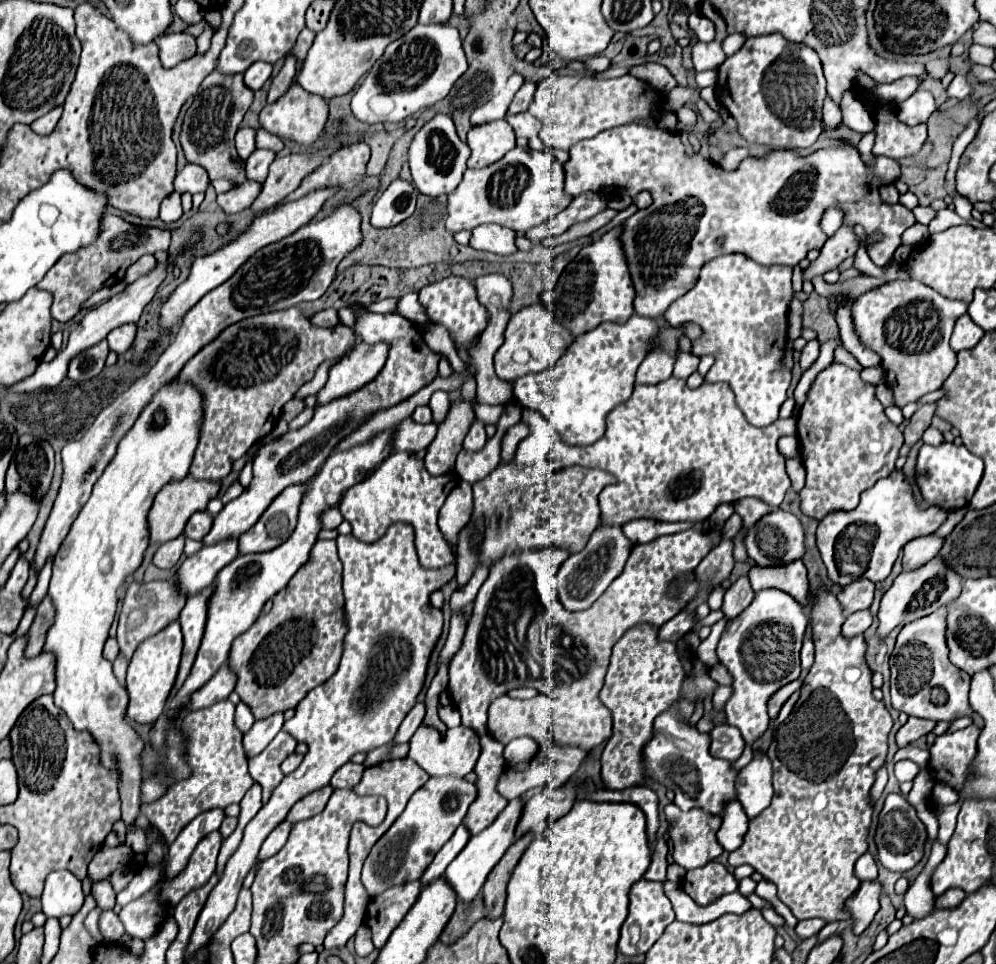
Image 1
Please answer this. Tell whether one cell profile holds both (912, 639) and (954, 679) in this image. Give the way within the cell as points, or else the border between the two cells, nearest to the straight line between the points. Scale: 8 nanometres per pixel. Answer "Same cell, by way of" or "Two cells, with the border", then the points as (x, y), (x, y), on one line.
Same cell, by way of (932, 641)

